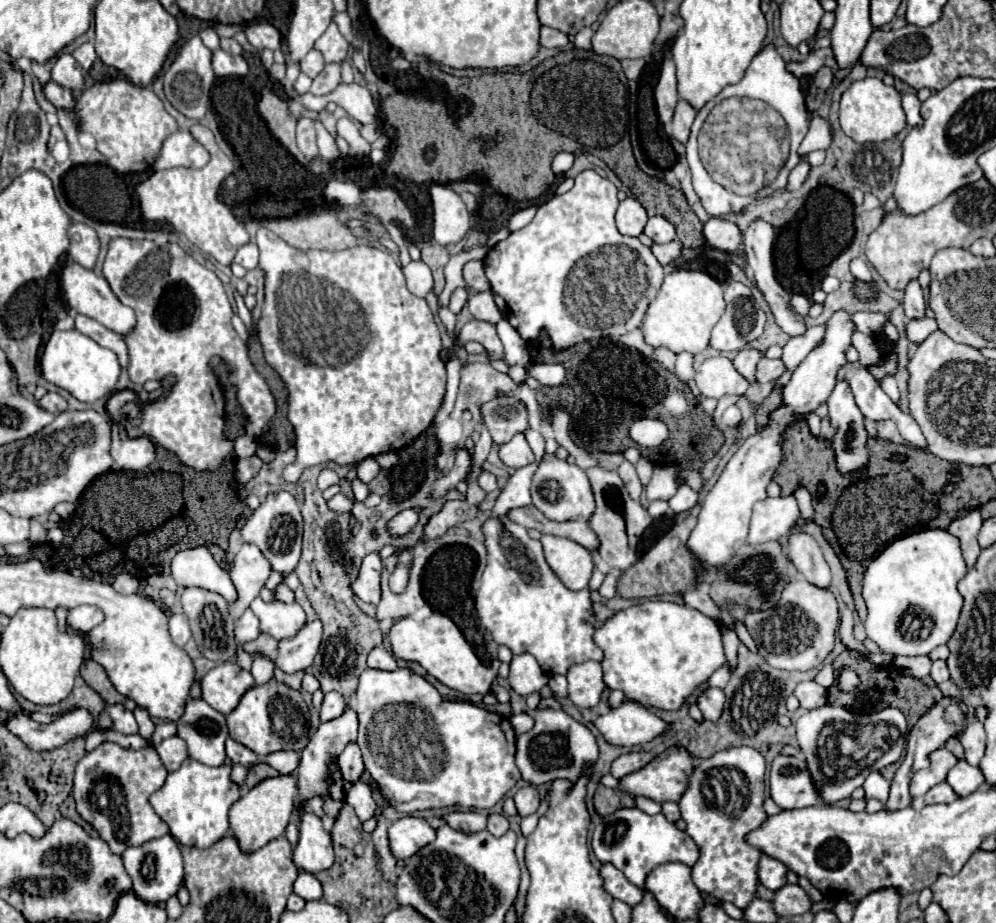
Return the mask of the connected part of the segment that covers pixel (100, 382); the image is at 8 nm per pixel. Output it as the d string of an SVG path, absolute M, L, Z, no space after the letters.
M54 330L40 356L42 376L56 384L58 388L70 392L80 402L96 402L102 396L110 396L120 376L120 364L112 350L98 346L92 338L80 334L78 330Z

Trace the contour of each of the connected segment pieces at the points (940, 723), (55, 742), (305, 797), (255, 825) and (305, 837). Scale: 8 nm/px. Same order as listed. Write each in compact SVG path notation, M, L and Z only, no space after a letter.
M944 696L940 702L936 702L930 710L926 710L918 718L918 722L914 724L914 728L908 734L906 756L904 756L900 768L894 774L894 780L892 780L892 786L890 786L890 798L888 798L886 806L884 806L884 810L892 812L892 810L914 806L914 798L910 794L910 780L912 780L912 776L918 770L928 766L928 756L934 750L940 750L950 738L958 738L964 732L966 726L968 726L968 706L964 702L960 702L960 700L956 700L956 698L950 698L950 696Z
M74 710L50 724L38 724L28 714L20 712L20 716L8 714L6 728L16 734L26 746L32 750L52 750L56 746L62 746L74 736L90 734L94 730L92 716L86 710Z
M348 708L342 716L330 720L330 722L322 722L318 726L318 730L310 738L308 746L302 750L302 760L298 766L298 800L300 800L300 806L314 796L324 798L324 792L328 792L328 796L332 796L332 800L346 800L346 794L348 794L352 784L348 780L328 780L328 776L330 776L330 764L336 762L338 754L344 750L344 746L348 742L356 740L356 734L358 734L358 716L352 708Z
M290 774L262 780L252 790L242 794L242 798L230 808L232 836L238 838L240 848L244 852L252 852L264 846L266 842L282 836L294 812L294 798L296 798L296 778Z
M304 814L300 822L300 840L292 852L292 860L300 870L318 874L334 864L334 844L330 832L316 814Z

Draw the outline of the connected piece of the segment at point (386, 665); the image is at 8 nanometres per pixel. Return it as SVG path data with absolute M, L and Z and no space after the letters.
M374 648L368 656L368 666L370 668L380 668L380 670L386 670L386 672L394 672L398 668L396 664L396 658L386 650L386 648Z

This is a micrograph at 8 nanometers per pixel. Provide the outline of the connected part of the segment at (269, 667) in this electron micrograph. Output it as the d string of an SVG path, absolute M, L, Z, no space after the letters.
M256 652L252 660L252 668L250 668L256 684L266 684L272 678L272 670L274 670L272 660L264 652Z

